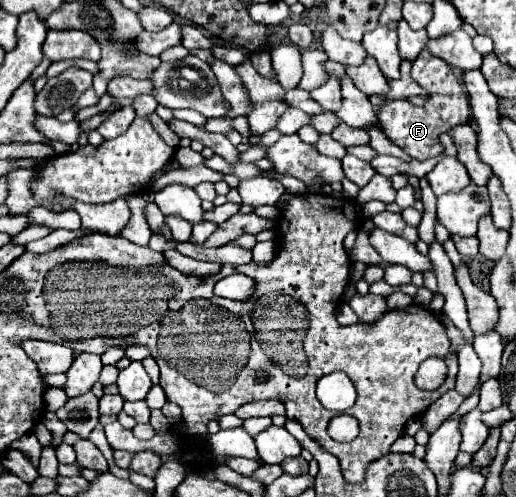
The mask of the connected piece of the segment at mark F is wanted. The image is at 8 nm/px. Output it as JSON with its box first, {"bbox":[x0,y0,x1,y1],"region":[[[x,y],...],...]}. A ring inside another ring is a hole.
{"bbox":[377,50,471,160],"region":[[[423,50],[417,56],[417,60],[413,62],[413,78],[419,80],[419,86],[429,90],[429,94],[431,94],[429,100],[423,106],[415,106],[405,100],[393,100],[393,102],[385,104],[385,108],[379,108],[377,116],[379,116],[381,130],[387,134],[387,138],[391,142],[395,142],[411,158],[425,160],[425,158],[433,158],[433,156],[443,154],[445,148],[439,142],[439,136],[459,124],[467,124],[469,114],[471,114],[471,106],[469,106],[469,98],[465,94],[465,88],[455,78],[449,64],[435,58],[433,54],[429,54],[429,50]]]}

